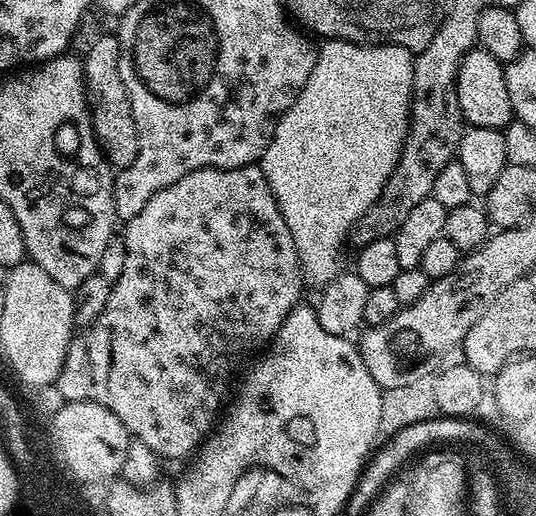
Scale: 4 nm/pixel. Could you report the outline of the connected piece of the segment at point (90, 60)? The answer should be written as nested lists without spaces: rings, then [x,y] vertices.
[[[117,35],[102,36],[94,40],[82,61],[82,83],[86,90],[86,106],[90,114],[90,125],[98,139],[98,148],[106,157],[111,169],[121,170],[136,162],[140,142],[136,122],[132,118],[132,102],[128,102],[128,90],[124,90],[124,82],[120,78],[120,62],[118,55],[120,46]]]

